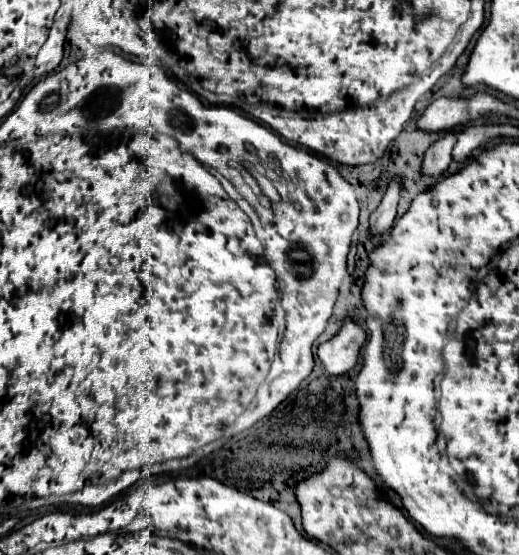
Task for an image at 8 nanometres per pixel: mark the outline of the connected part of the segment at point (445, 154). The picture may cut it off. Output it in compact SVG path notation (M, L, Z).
M446 132L440 140L436 140L424 154L422 172L428 174L428 176L442 174L448 168L448 164L452 162L454 144L456 144L456 134L454 132Z

